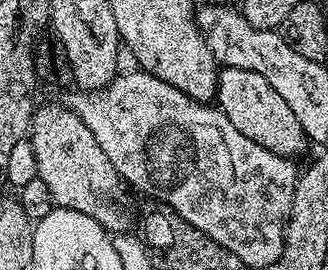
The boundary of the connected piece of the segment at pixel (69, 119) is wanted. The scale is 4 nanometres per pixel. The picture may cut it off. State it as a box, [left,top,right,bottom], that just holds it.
[29,105,136,236]

